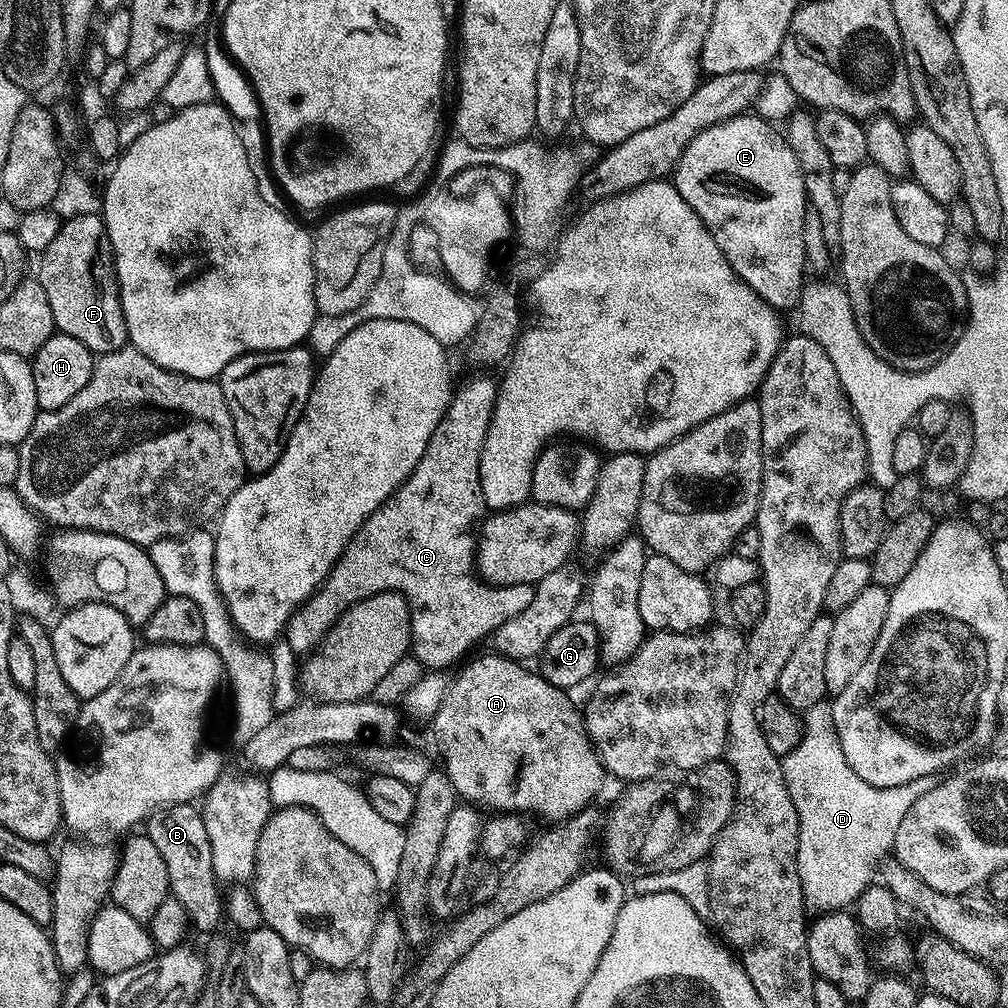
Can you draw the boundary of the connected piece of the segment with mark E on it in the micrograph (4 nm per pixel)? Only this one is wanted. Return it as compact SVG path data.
M759 114L735 116L726 122L707 128L702 134L696 136L694 142L681 154L680 161L676 163L674 169L674 183L678 194L682 194L682 198L686 198L686 202L690 202L694 214L698 214L698 218L702 218L706 230L710 230L710 234L714 238L714 242L718 242L718 250L722 250L726 262L730 262L730 266L736 272L736 277L742 282L746 282L746 286L750 286L750 290L754 290L754 294L761 296L769 308L783 310L783 308L795 309L799 305L800 293L803 292L806 283L802 230L804 229L804 219L810 209L806 190L802 186L802 170L798 166L798 158L794 158L794 150L788 145L785 133L781 129L779 132L776 128L779 127L773 126Z

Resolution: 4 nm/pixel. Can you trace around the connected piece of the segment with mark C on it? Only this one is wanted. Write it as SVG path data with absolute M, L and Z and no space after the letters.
M476 376L453 391L450 406L442 422L438 422L434 430L426 446L426 454L418 458L418 466L414 466L414 470L406 478L406 482L398 486L396 493L382 506L378 506L378 510L374 510L370 518L366 518L364 525L357 530L338 558L331 574L292 613L286 629L290 651L308 654L319 648L324 635L340 621L342 613L350 610L350 606L354 606L359 600L377 596L380 592L399 592L408 600L408 608L412 612L416 661L428 670L448 670L455 660L463 661L479 640L484 640L487 636L489 639L496 633L502 622L510 622L514 614L522 614L522 610L530 606L530 598L534 598L533 585L495 585L485 582L477 575L477 541L473 533L472 536L468 533L472 527L477 527L478 521L486 512L480 481L480 459L486 430L492 421L497 391L497 381L487 380L484 376Z

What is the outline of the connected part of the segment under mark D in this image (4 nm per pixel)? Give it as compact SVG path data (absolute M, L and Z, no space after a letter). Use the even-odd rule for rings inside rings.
M827 699L803 709L802 723L804 733L800 735L798 746L794 746L794 750L782 758L784 785L790 790L800 823L796 855L798 878L802 882L804 903L809 909L820 908L816 910L821 913L834 912L855 905L856 899L877 879L878 869L885 859L883 856L887 852L889 855L896 847L896 835L898 826L902 826L902 818L906 818L910 806L914 806L914 802L929 792L938 780L936 776L923 776L897 788L870 786L870 782L862 782L862 778L854 774L850 762L846 762L846 754L842 754L842 742L838 742L834 726L834 710Z

